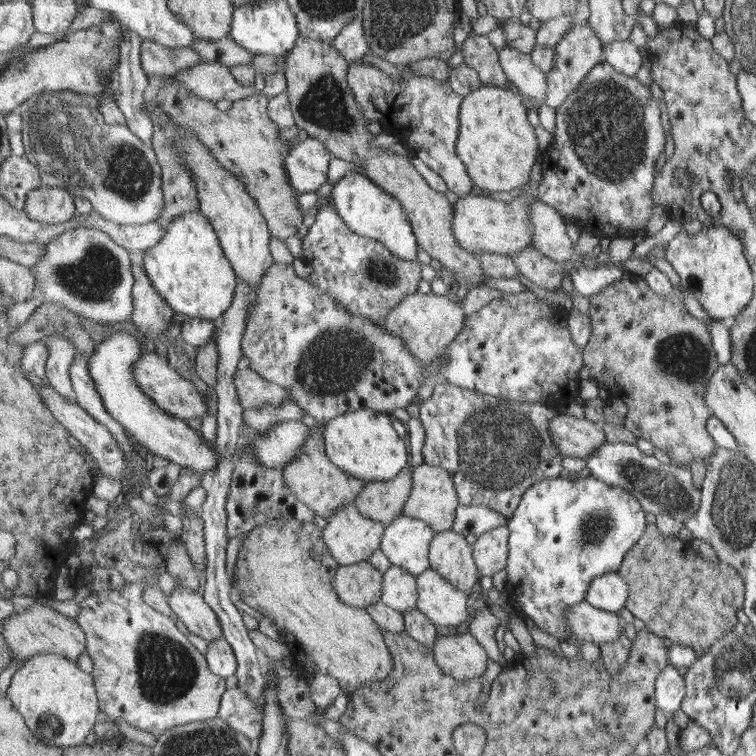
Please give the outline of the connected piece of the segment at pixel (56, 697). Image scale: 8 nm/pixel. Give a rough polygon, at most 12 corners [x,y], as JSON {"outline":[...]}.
{"outline":[[26,660],[7,695],[41,742],[83,745],[101,712],[93,674]]}

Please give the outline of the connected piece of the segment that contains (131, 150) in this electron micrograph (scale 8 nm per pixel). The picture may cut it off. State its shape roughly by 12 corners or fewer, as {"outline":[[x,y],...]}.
{"outline":[[88,94],[17,110],[45,184],[114,224],[165,210],[154,145]]}

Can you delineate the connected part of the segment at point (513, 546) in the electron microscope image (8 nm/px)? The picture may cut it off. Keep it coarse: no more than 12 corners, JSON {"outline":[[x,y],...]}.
{"outline":[[595,476],[539,481],[508,519],[519,616],[577,640],[566,611],[648,528]]}

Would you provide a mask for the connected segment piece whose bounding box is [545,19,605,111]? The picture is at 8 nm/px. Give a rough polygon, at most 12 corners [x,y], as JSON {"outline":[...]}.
{"outline":[[589,19],[554,46],[545,104],[558,111],[593,67],[603,41]]}

